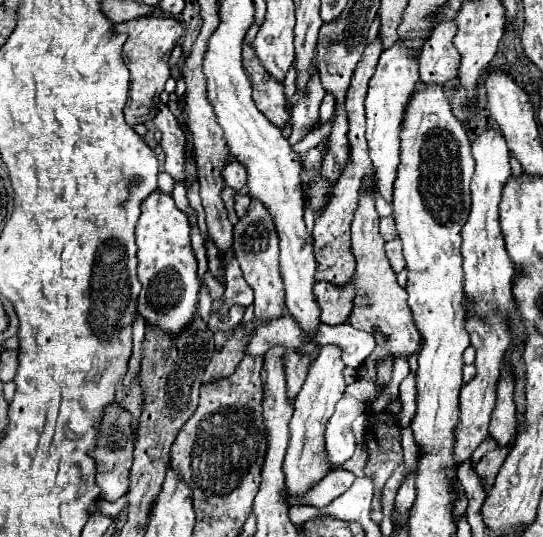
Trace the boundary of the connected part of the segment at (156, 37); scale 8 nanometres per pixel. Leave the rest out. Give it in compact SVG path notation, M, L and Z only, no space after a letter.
M144 16L136 20L128 20L114 26L116 34L128 34L124 46L122 46L122 58L124 64L130 70L130 96L124 108L126 122L130 126L134 124L146 124L154 118L156 104L160 100L160 94L164 90L164 82L170 78L170 50L176 46L178 38L184 34L184 28L174 18L162 18L162 16Z

